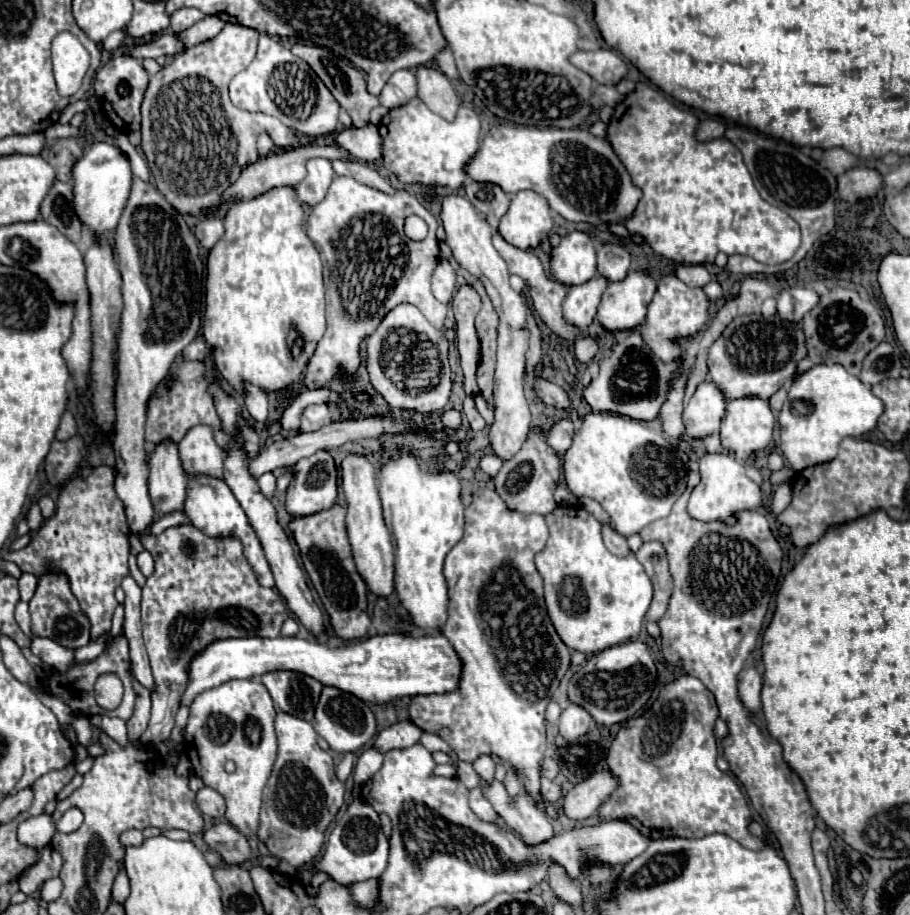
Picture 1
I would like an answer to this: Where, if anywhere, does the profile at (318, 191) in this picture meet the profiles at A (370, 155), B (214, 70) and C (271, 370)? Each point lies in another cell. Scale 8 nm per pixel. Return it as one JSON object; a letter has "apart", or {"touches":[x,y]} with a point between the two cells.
{"A":"apart","B":"apart","C":{"touches":[296,195]}}

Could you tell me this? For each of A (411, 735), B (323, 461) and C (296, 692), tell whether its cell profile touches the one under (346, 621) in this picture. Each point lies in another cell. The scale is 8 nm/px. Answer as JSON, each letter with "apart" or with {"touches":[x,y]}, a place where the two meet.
{"A":"apart","B":{"touches":[315,513]},"C":"apart"}

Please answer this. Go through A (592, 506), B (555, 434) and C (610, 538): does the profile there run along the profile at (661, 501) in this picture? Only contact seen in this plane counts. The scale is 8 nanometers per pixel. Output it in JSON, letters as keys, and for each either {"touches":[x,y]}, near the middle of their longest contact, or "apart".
{"A":{"touches":[600,504]},"B":{"touches":[571,441]},"C":{"touches":[617,531]}}

